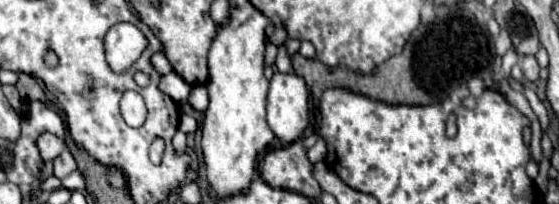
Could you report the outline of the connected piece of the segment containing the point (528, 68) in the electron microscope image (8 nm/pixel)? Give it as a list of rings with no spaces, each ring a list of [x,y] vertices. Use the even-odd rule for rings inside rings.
[[[525,55],[521,59],[521,69],[523,69],[523,75],[527,81],[537,81],[539,77],[539,63],[535,59],[535,55]]]

